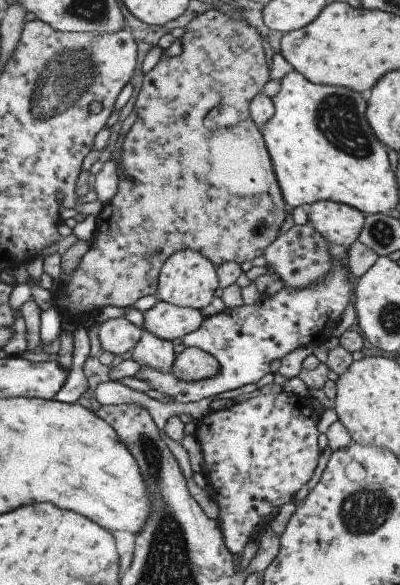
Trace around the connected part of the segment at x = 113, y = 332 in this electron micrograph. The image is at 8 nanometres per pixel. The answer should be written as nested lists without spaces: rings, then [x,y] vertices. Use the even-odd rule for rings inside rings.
[[[121,317],[101,323],[98,339],[102,351],[121,355],[136,346],[141,334],[142,330],[139,326],[130,324]]]

